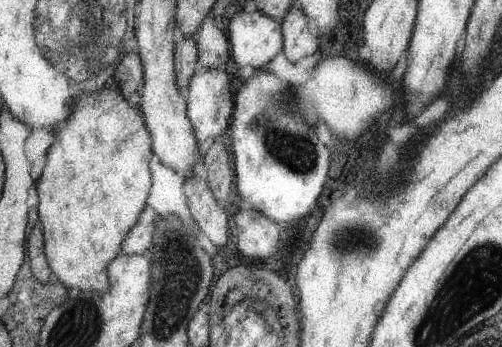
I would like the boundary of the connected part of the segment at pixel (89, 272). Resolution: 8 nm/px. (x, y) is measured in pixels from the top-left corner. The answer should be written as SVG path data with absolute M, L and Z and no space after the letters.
M136 50L120 60L112 82L118 85L119 90L110 90L107 86L102 92L80 96L68 124L53 133L54 142L46 152L46 165L38 179L39 186L36 186L39 196L38 216L43 228L43 248L51 271L56 274L60 284L68 290L78 288L80 293L110 292L109 265L122 254L124 239L139 223L140 215L147 207L146 200L152 184L148 170L148 162L152 158L149 128L146 128L140 110L128 101L134 94L139 94L144 84L144 70Z

